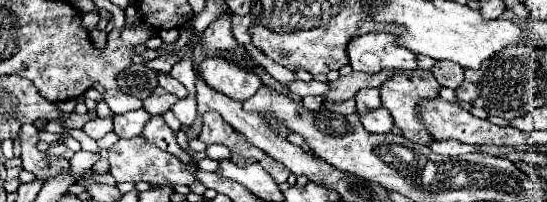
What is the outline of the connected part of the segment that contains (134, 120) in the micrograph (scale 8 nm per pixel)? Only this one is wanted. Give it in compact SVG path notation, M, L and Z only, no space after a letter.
M145 109L139 111L127 111L123 115L115 115L113 119L113 131L119 137L137 137L143 133L145 123L149 121L149 113Z

